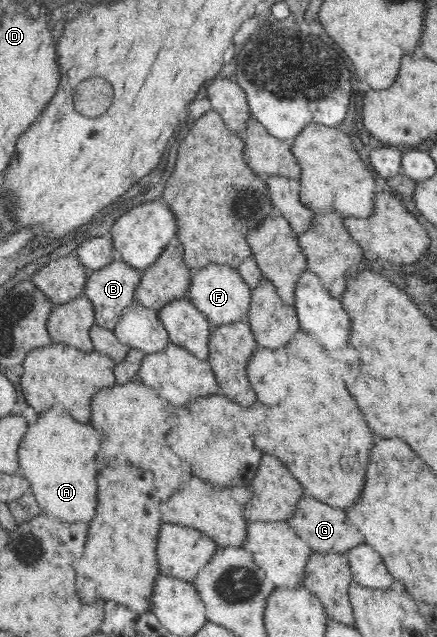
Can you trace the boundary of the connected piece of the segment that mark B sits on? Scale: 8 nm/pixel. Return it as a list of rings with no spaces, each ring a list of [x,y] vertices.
[[[117,259],[99,270],[91,270],[86,274],[83,296],[93,303],[95,323],[105,329],[114,330],[122,311],[135,302],[135,290],[141,280],[141,272],[123,260]]]

